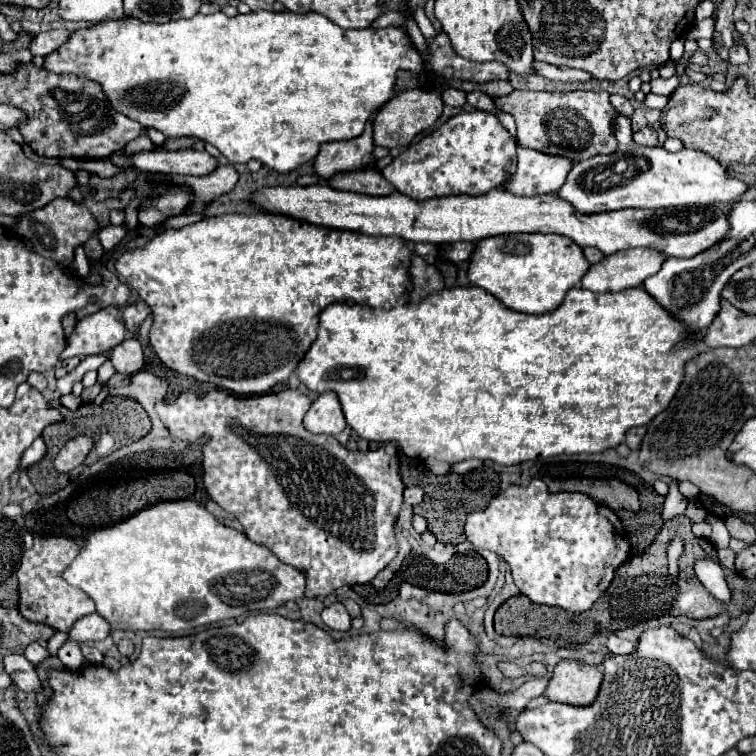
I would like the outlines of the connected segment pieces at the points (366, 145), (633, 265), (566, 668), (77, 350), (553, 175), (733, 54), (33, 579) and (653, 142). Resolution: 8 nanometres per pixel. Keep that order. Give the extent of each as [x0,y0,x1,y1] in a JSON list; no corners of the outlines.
[[315,118,375,180],[581,248,663,292],[543,660,603,706],[61,308,125,358],[503,148,571,196],[729,44,749,66],[17,536,95,632],[633,128,657,146]]

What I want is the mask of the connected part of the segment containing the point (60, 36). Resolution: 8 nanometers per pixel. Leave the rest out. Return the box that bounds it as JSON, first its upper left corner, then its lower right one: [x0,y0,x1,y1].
[29,30,69,56]

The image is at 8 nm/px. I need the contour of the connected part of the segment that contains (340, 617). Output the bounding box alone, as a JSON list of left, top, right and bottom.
[321,602,351,630]

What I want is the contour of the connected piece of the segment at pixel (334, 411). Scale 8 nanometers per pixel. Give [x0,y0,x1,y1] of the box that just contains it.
[303,392,345,434]

